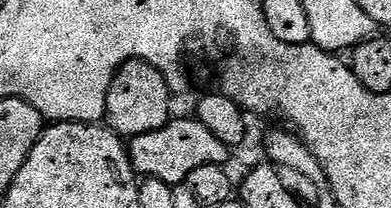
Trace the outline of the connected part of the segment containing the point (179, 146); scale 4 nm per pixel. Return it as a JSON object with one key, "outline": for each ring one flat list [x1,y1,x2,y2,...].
{"outline":[[195,117,189,119,170,118,169,123,153,132,130,138,127,143,129,160,138,176,145,179,158,179,170,185,184,184,191,177,191,172,203,165,228,164,231,148,223,145,215,133,207,129]]}

